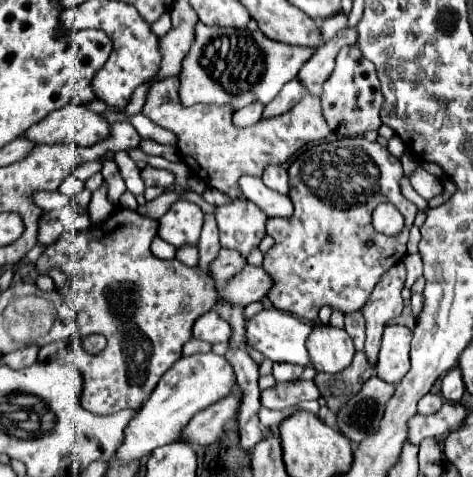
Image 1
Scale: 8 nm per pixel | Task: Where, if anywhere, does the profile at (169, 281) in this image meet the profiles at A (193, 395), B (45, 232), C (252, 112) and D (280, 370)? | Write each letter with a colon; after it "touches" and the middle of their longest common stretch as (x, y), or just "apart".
A: touches (156, 384)
B: touches (56, 239)
C: apart
D: apart

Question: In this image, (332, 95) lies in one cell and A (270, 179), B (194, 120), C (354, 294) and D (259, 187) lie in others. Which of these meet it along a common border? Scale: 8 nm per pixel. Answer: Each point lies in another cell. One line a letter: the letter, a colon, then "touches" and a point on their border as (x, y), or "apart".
A: apart
B: touches (324, 116)
C: touches (347, 136)
D: apart

